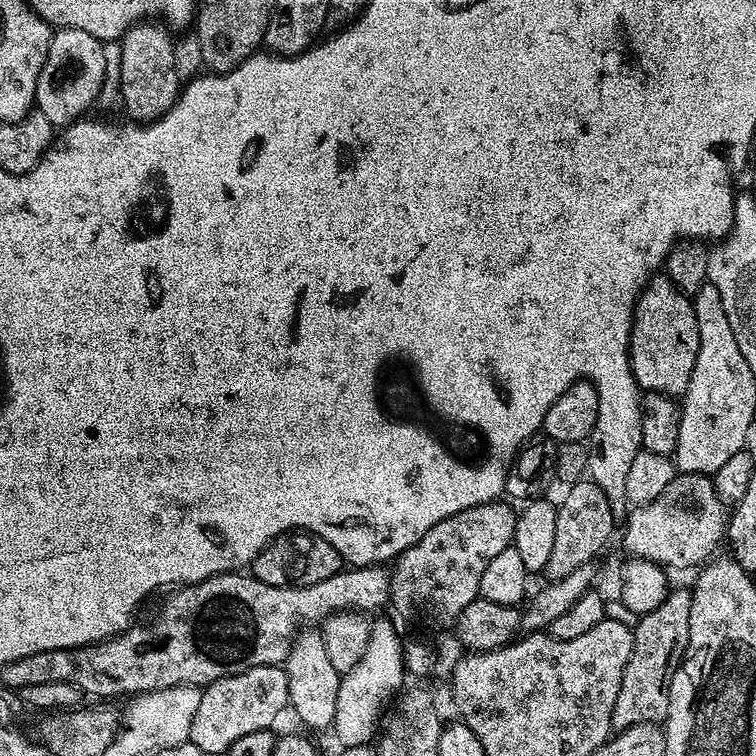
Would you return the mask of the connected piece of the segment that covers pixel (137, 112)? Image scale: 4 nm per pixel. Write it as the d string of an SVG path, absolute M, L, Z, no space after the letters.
M163 23L133 24L118 41L122 58L118 62L122 108L128 111L132 122L160 120L180 97L182 82L174 64L174 36Z

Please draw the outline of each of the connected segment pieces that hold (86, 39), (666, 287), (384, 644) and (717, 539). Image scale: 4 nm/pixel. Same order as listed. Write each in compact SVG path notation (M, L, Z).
M61 28L53 31L46 62L38 76L35 107L53 126L67 126L76 123L93 103L97 103L100 87L109 75L109 57L105 45L94 34L77 28Z
M667 275L653 276L637 298L632 315L632 341L628 344L628 361L636 379L636 387L645 393L657 392L660 396L669 398L683 397L684 391L690 386L690 374L694 374L694 362L698 362L699 337L696 309L689 297L679 292Z
M377 622L371 625L367 655L340 678L338 706L334 710L334 722L331 727L331 731L336 732L337 745L340 748L362 746L373 739L372 735L377 735L382 717L389 711L390 705L406 684L404 647L394 625Z
M678 474L654 498L654 502L633 507L627 513L624 548L629 557L649 560L665 569L692 568L703 565L726 536L729 513L720 503L713 481L707 476Z

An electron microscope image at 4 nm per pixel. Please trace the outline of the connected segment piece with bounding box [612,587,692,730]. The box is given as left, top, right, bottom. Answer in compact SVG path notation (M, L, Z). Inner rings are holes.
M687 587L669 591L668 596L654 610L643 613L632 633L632 653L626 662L626 674L622 674L622 686L614 702L612 715L613 729L623 730L635 724L660 724L667 720L670 710L670 682L681 671L682 661L688 650L688 631L690 630L691 591Z

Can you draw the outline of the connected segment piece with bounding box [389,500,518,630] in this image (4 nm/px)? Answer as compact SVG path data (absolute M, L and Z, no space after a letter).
M491 500L489 504L470 506L470 510L462 510L432 526L419 542L408 547L393 563L389 579L391 608L400 617L416 624L424 624L432 630L451 629L462 610L479 597L482 573L491 559L511 547L517 515L517 509L511 503Z

